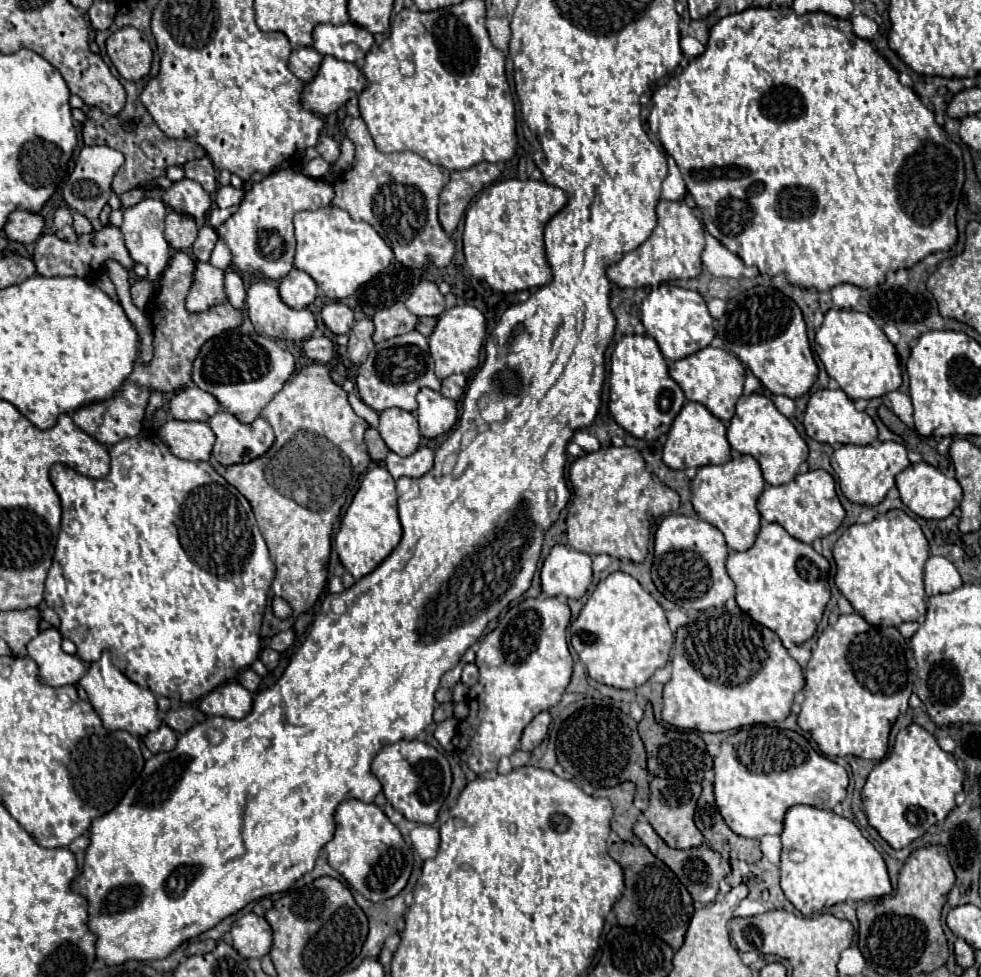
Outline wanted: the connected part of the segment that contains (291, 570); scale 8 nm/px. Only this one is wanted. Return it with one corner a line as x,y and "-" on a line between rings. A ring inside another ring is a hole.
308,364
298,374
294,374
284,388
272,398
268,406
264,406
262,414
264,420
270,422
270,426
276,432
276,440
272,448
250,462
230,464
224,470
224,478
250,502
252,512
256,516
258,528
268,544
270,556
276,564
276,578
270,588
270,600
264,614
262,624
262,638
272,638
276,632
292,628
294,616
306,612
314,606
318,600
322,588
326,586
328,578
328,556
330,556
330,536
332,526
340,516
342,506
346,504
348,496
356,492
360,486
362,474
368,470
372,458
368,454
368,448
364,444
364,430
366,420
358,418
354,410
348,404
346,392
342,386
334,384
330,378
330,370
324,364
-
280,596
284,598
292,608
292,618
280,620
272,612
272,598

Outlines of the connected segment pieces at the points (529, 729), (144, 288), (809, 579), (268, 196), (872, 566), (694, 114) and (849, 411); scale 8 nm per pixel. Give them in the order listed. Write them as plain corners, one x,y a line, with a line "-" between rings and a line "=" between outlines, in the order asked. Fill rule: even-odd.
540,712
522,732
520,738
520,750
534,750
548,734
548,724
550,724
550,714
548,712
=
136,280
132,284
132,302
136,308
144,308
146,306
146,300
152,296
154,288
148,280
=
764,522
750,550
730,550
726,570
736,584
738,606
754,622
774,630
784,644
802,644
814,636
830,600
826,582
830,564
810,544
792,538
780,524
=
282,170
282,172
272,172
266,176
262,182
256,182
252,190
244,196
238,212
234,212
216,232
222,236
232,250
234,256
234,266
244,270
244,272
262,272
264,276
272,280
282,280
292,268
294,268
294,254
296,254
296,240
294,240
294,224
292,218
300,210
318,210
324,208
332,202
334,190
332,186
322,180
322,178
308,178
300,172
294,170
=
888,510
876,516
868,524
852,524
834,544
836,576
834,582
838,590
848,598
854,610
874,626
900,626
902,622
922,622
926,616
926,596
924,596
924,564
928,560
928,540
920,524
910,518
904,510
=
748,8
744,12
730,14
718,20
710,30
706,52
694,58
678,76
660,86
647,106
648,126
658,136
664,150
676,160
684,176
688,194
702,210
706,230
730,252
734,252
746,266
756,266
762,274
784,274
790,284
816,288
822,292
844,282
858,288
870,288
882,284
886,272
912,268
916,262
924,260
924,256
938,250
948,250
958,240
954,216
964,184
962,150
956,142
948,140
944,130
936,124
934,114
920,102
918,94
914,94
910,86
900,84
896,70
890,68
886,58
880,56
868,40
862,40
852,32
850,20
834,18
824,12
796,16
790,8
-
940,148
944,154
944,178
940,178
-
926,164
936,168
936,178
930,172
926,174
=
842,390
814,392
808,400
802,424
812,440
826,444
870,444
878,436
874,420
866,412
858,412
854,408
854,402

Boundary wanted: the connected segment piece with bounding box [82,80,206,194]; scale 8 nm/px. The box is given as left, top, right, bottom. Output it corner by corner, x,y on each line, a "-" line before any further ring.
124,80
124,88
128,92
128,98
126,98
126,104
124,104
120,114
108,116
100,108
90,108
86,112
86,122
82,126
82,140
86,146
104,144
104,146
110,146
110,148
124,154
124,164
116,172
114,182
112,182
112,190
116,194
124,194
126,190
130,190
138,184
152,182
152,180
164,176
168,166
182,166
186,160
196,160
196,158
206,156
202,146
196,146
190,140
170,140
156,126
156,122
152,120
152,116
148,114
148,110
142,106
142,102
138,98
142,88
144,88
142,80
140,82

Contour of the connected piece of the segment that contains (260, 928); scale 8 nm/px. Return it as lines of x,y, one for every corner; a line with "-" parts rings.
254,912
238,918
230,928
230,936
232,946
244,958
262,958
272,946
272,928
268,920

